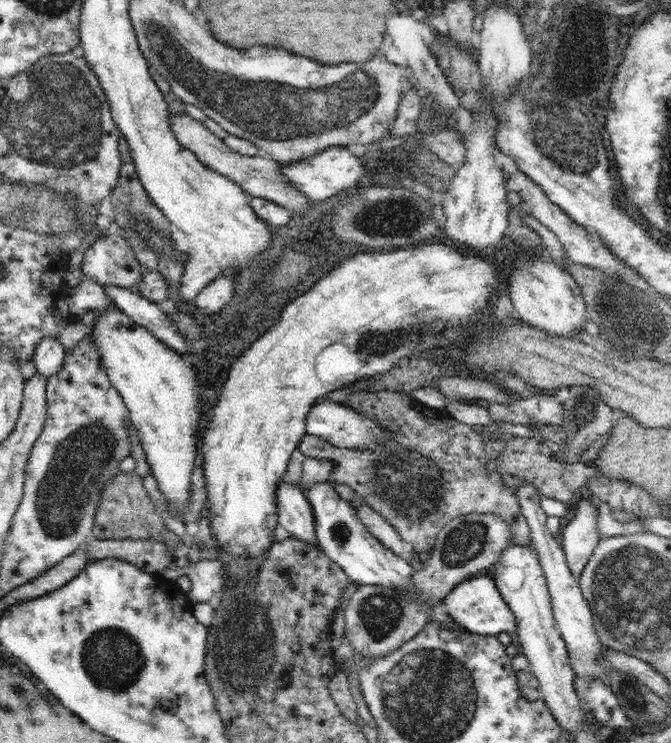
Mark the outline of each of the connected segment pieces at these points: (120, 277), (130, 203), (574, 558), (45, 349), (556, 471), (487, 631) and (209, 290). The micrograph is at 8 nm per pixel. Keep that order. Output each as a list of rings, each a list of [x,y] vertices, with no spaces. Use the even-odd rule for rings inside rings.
[[[117,231],[98,239],[83,255],[83,277],[104,288],[116,286],[130,289],[143,271],[136,250],[128,246],[124,235]]]
[[[124,137],[119,139],[120,168],[115,188],[111,194],[111,204],[113,205],[118,225],[126,226],[126,216],[130,216],[131,212],[133,216],[148,217],[156,228],[170,232],[171,220],[149,198],[144,185],[136,176],[126,139]]]
[[[582,497],[576,506],[576,516],[564,526],[560,543],[576,579],[579,579],[582,568],[603,536],[598,529],[600,516],[596,498]]]
[[[43,338],[34,353],[33,363],[36,374],[48,380],[62,372],[66,362],[66,351],[55,338]]]
[[[384,387],[372,394],[360,394],[350,396],[348,405],[360,410],[381,422],[391,433],[394,442],[388,450],[382,452],[368,452],[360,454],[352,450],[342,450],[327,447],[322,439],[317,436],[305,433],[298,446],[300,453],[305,458],[313,460],[326,460],[331,463],[333,472],[330,479],[333,482],[341,483],[351,487],[361,495],[367,506],[372,506],[376,512],[384,516],[392,526],[400,531],[401,537],[411,550],[418,553],[422,563],[430,560],[434,546],[440,531],[448,522],[454,518],[468,516],[468,514],[494,514],[499,517],[507,526],[511,536],[526,544],[531,540],[531,529],[527,522],[526,515],[522,513],[522,504],[518,496],[518,488],[508,486],[506,476],[511,476],[522,481],[528,481],[529,485],[545,497],[560,500],[567,503],[576,490],[583,486],[589,486],[594,492],[598,490],[598,496],[602,500],[608,498],[609,479],[601,474],[596,464],[586,466],[580,462],[565,472],[558,462],[555,462],[555,450],[552,446],[543,446],[534,439],[518,436],[507,430],[505,423],[492,423],[480,425],[478,428],[473,424],[464,424],[454,420],[450,415],[439,412],[438,409],[431,409],[415,402],[408,392],[388,391]],[[488,442],[502,442],[502,452],[494,458],[486,452]]]
[[[489,575],[470,576],[470,578],[454,585],[449,594],[440,602],[444,603],[446,610],[454,617],[460,626],[476,635],[494,635],[508,632],[514,634],[518,630],[518,621],[510,610],[506,601],[502,599],[494,580]]]
[[[219,274],[195,300],[195,306],[202,314],[214,316],[224,310],[234,294],[233,282],[230,276]]]

